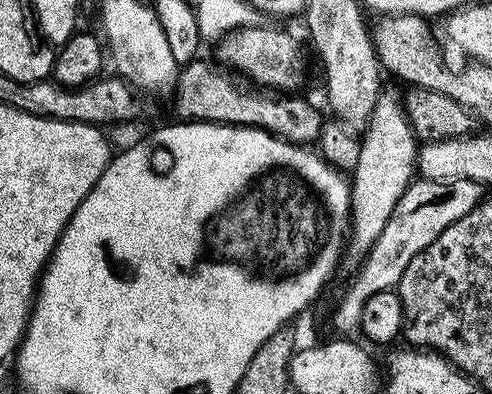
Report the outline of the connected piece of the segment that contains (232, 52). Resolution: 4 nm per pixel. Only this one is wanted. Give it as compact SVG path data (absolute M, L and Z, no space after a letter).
M241 28L223 34L217 41L218 64L268 91L291 95L302 90L299 88L307 81L307 57L303 54L298 39L283 29L263 28Z

